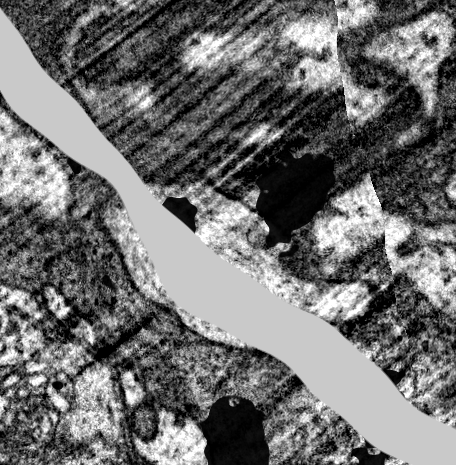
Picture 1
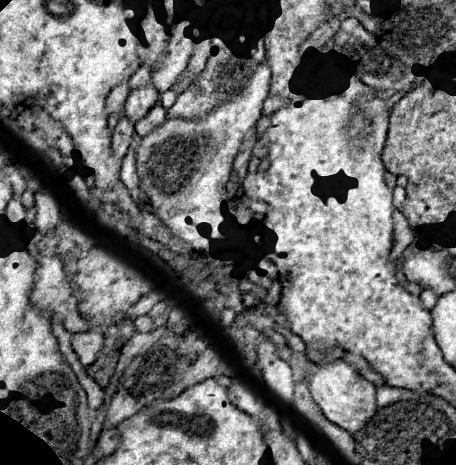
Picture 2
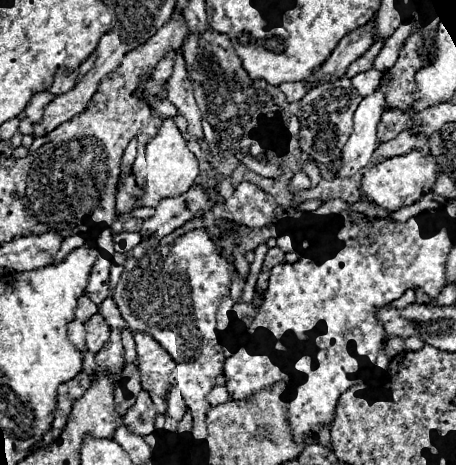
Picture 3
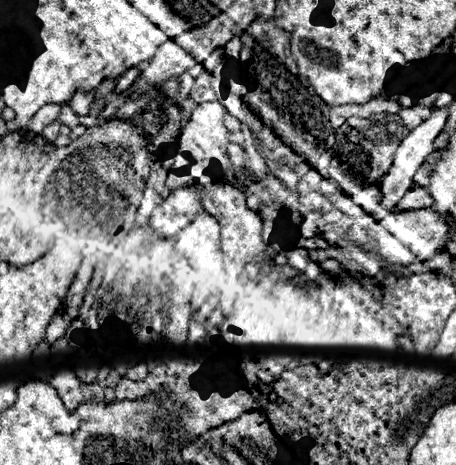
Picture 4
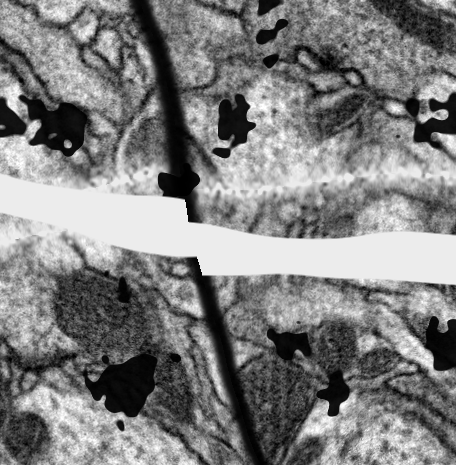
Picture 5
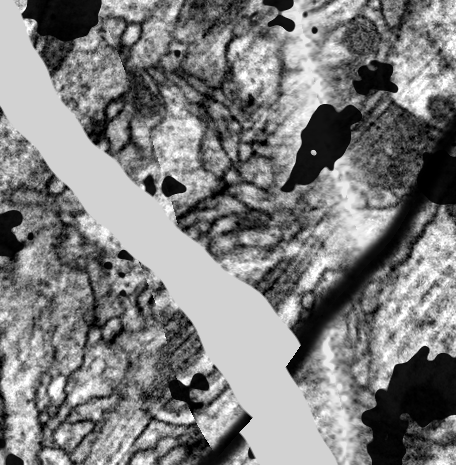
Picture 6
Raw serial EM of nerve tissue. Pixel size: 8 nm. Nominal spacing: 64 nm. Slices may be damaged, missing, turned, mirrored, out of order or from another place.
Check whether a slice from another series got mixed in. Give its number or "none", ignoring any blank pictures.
1

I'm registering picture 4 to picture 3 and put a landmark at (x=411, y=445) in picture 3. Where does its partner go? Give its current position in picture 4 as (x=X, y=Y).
(x=343, y=440)

